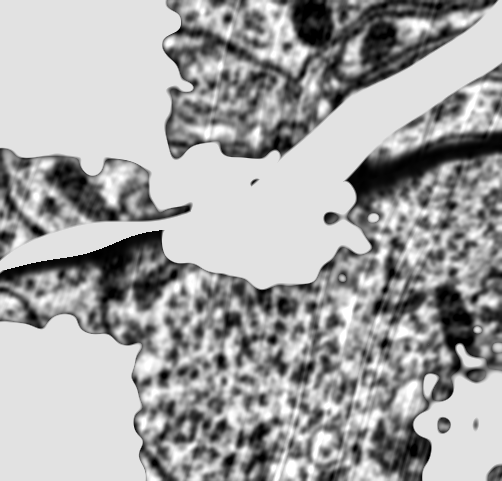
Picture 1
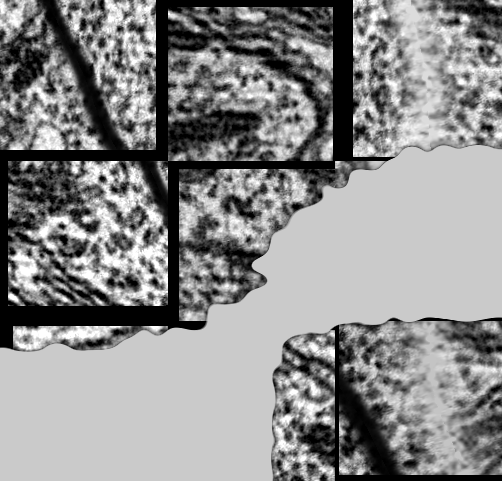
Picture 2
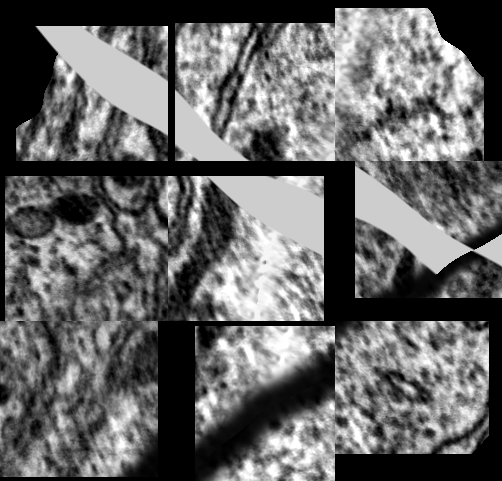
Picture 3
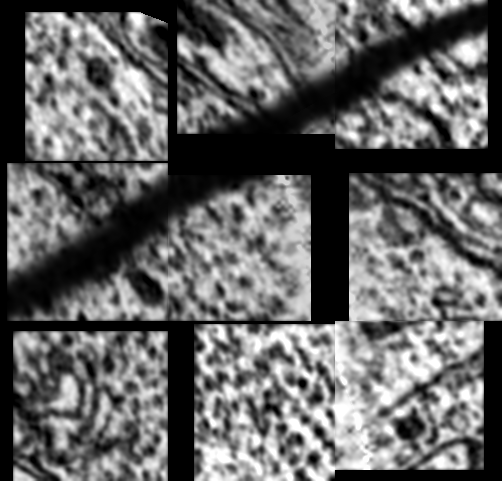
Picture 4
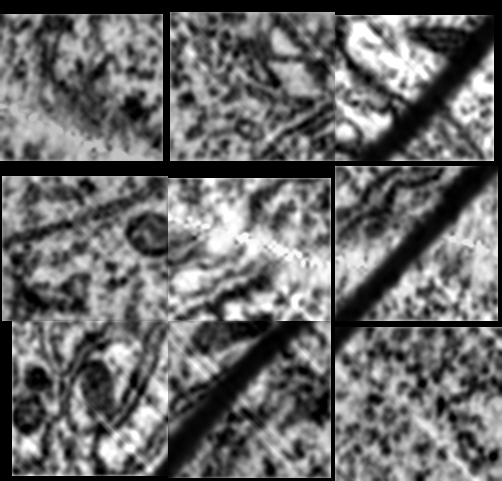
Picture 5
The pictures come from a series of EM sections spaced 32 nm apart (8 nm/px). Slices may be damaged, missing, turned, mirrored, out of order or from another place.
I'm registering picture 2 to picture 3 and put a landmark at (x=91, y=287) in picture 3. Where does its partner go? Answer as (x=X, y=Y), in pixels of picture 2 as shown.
(x=195, y=258)

